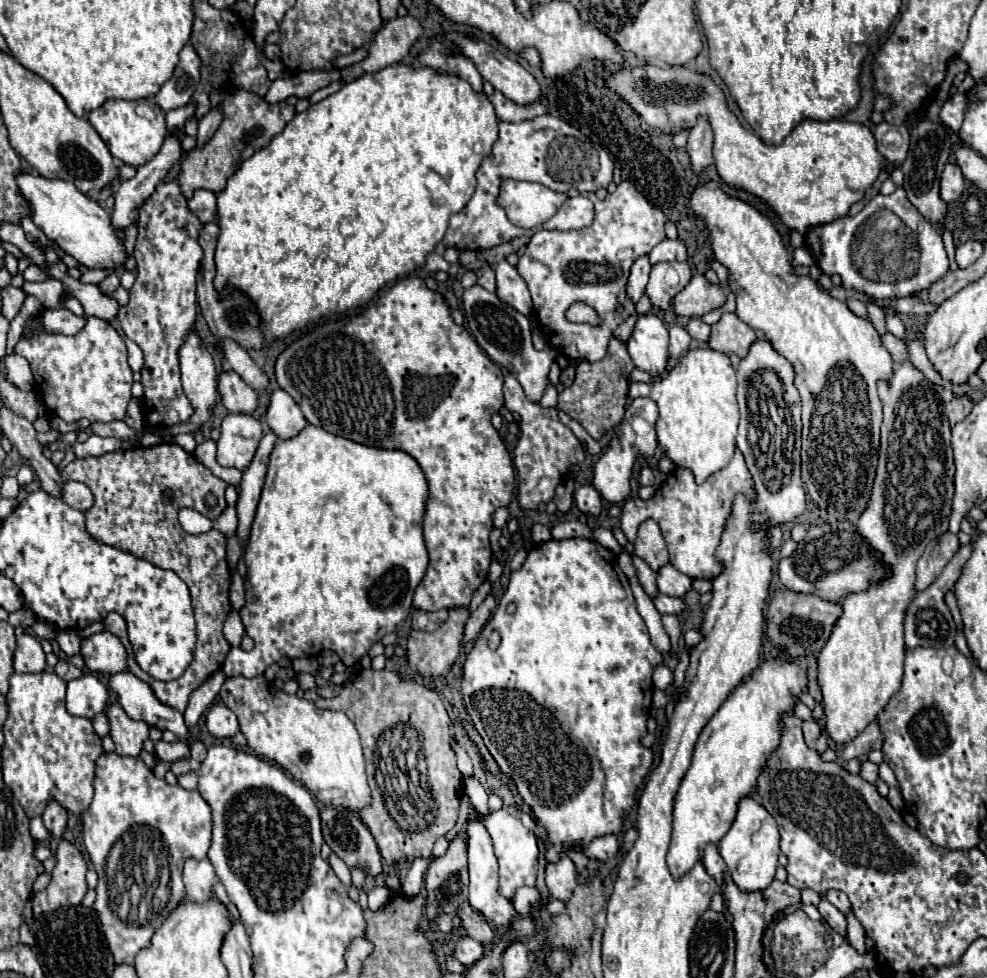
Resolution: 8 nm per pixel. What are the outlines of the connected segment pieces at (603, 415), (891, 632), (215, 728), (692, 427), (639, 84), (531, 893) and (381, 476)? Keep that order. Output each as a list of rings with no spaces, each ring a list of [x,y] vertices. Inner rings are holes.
[[[612,338],[608,344],[608,354],[598,362],[580,362],[576,366],[576,378],[572,386],[564,388],[558,396],[558,408],[578,420],[586,432],[600,440],[608,430],[612,430],[624,418],[630,370],[634,370],[634,362],[624,346],[624,342]]]
[[[912,362],[896,364],[890,380],[878,382],[878,394],[884,404],[878,468],[870,504],[856,520],[856,530],[882,556],[880,564],[892,572],[888,578],[874,582],[872,588],[846,594],[840,600],[842,616],[818,654],[826,732],[842,746],[858,736],[900,688],[906,652],[902,622],[916,594],[914,568],[926,544],[948,530],[954,496],[950,424],[938,392],[930,390],[930,384]]]
[[[212,706],[208,716],[206,716],[206,726],[208,732],[216,738],[232,738],[240,728],[238,728],[238,718],[234,712],[226,706]]]
[[[710,348],[686,352],[668,376],[651,385],[647,394],[658,404],[658,444],[674,466],[688,468],[694,474],[694,480],[702,484],[710,474],[732,460],[736,450],[738,402],[736,370],[726,354]]]
[[[638,64],[632,68],[622,68],[616,72],[610,72],[606,68],[596,72],[606,88],[610,88],[614,94],[618,94],[632,110],[650,126],[652,132],[662,134],[676,134],[680,130],[690,130],[696,124],[696,118],[702,116],[708,120],[712,132],[714,132],[714,164],[720,174],[720,178],[730,188],[746,190],[754,196],[758,196],[762,202],[766,202],[790,230],[798,230],[800,234],[806,234],[816,224],[828,224],[830,220],[836,220],[838,216],[846,216],[850,206],[858,202],[864,196],[864,190],[872,186],[872,182],[878,178],[884,158],[876,150],[876,140],[872,132],[864,124],[846,122],[846,120],[804,120],[800,122],[782,144],[766,144],[762,142],[754,132],[748,132],[736,114],[728,110],[726,94],[724,90],[712,80],[708,74],[700,74],[694,68],[688,66],[654,66],[654,64]]]
[[[518,888],[518,892],[514,894],[514,900],[512,900],[512,906],[516,908],[516,912],[520,916],[528,916],[538,900],[538,892],[536,888]]]
[[[310,424],[298,436],[294,436],[290,440],[280,440],[270,454],[266,482],[262,488],[262,496],[260,496],[260,502],[256,508],[254,522],[250,526],[246,546],[244,546],[244,562],[246,562],[248,576],[244,582],[246,584],[246,604],[240,610],[240,616],[242,616],[242,624],[244,624],[248,636],[254,640],[256,646],[254,646],[254,650],[250,651],[242,650],[240,647],[230,648],[226,662],[222,666],[226,678],[230,678],[230,676],[254,678],[254,676],[264,674],[264,670],[270,664],[276,664],[282,658],[288,658],[288,660],[316,658],[324,650],[336,652],[346,666],[352,666],[364,654],[368,654],[370,646],[374,642],[380,642],[380,638],[384,634],[396,632],[398,626],[410,614],[414,590],[420,584],[420,580],[426,572],[426,564],[428,564],[426,544],[422,538],[422,516],[424,516],[424,508],[426,508],[426,498],[428,498],[426,478],[424,478],[418,462],[402,450],[380,450],[380,448],[362,446],[362,444],[356,444],[356,442],[346,440],[342,436],[334,436],[326,430],[310,426]]]

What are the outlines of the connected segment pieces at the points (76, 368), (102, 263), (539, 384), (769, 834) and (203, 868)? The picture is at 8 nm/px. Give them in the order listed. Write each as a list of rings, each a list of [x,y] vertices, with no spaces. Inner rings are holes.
[[[96,316],[86,318],[86,326],[74,334],[74,336],[60,336],[60,334],[32,334],[30,338],[20,338],[20,342],[14,348],[18,354],[22,354],[36,376],[36,390],[42,396],[48,410],[56,416],[60,416],[66,422],[78,422],[86,418],[88,422],[114,422],[124,420],[126,406],[130,402],[130,388],[132,388],[132,370],[126,362],[126,346],[122,336],[104,320]]]
[[[28,168],[16,174],[16,184],[22,198],[30,204],[32,222],[52,238],[66,254],[74,256],[86,268],[120,268],[126,260],[124,236],[114,230],[110,214],[68,180],[50,180]]]
[[[478,284],[464,290],[462,302],[464,302],[466,320],[468,320],[468,330],[476,338],[478,346],[488,354],[488,358],[492,362],[496,362],[502,368],[506,368],[508,372],[512,372],[516,376],[516,380],[522,384],[528,400],[538,404],[546,386],[550,384],[548,382],[548,372],[550,372],[550,364],[554,360],[554,354],[534,350],[532,338],[530,338],[530,320],[528,320],[528,316],[524,316],[520,312],[514,312],[504,302],[500,302],[496,294],[486,292]]]
[[[746,796],[740,800],[736,820],[732,828],[724,834],[724,838],[718,844],[718,850],[728,866],[728,872],[734,880],[734,884],[742,892],[756,892],[764,890],[776,874],[778,868],[778,854],[780,854],[780,834],[774,818],[766,812],[766,808],[752,796]]]
[[[208,858],[204,860],[186,860],[184,864],[184,884],[186,898],[196,904],[204,904],[212,898],[212,886],[218,882],[214,866]]]

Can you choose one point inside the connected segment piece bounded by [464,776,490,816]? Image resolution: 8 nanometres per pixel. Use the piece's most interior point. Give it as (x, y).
(477, 794)

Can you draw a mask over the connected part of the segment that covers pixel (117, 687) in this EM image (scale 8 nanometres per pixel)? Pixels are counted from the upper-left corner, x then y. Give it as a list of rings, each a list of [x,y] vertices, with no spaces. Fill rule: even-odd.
[[[118,672],[110,676],[110,688],[118,696],[120,706],[132,720],[142,720],[148,726],[158,730],[170,730],[178,738],[188,738],[190,730],[186,728],[180,712],[162,704],[150,686],[136,678],[130,672]]]

